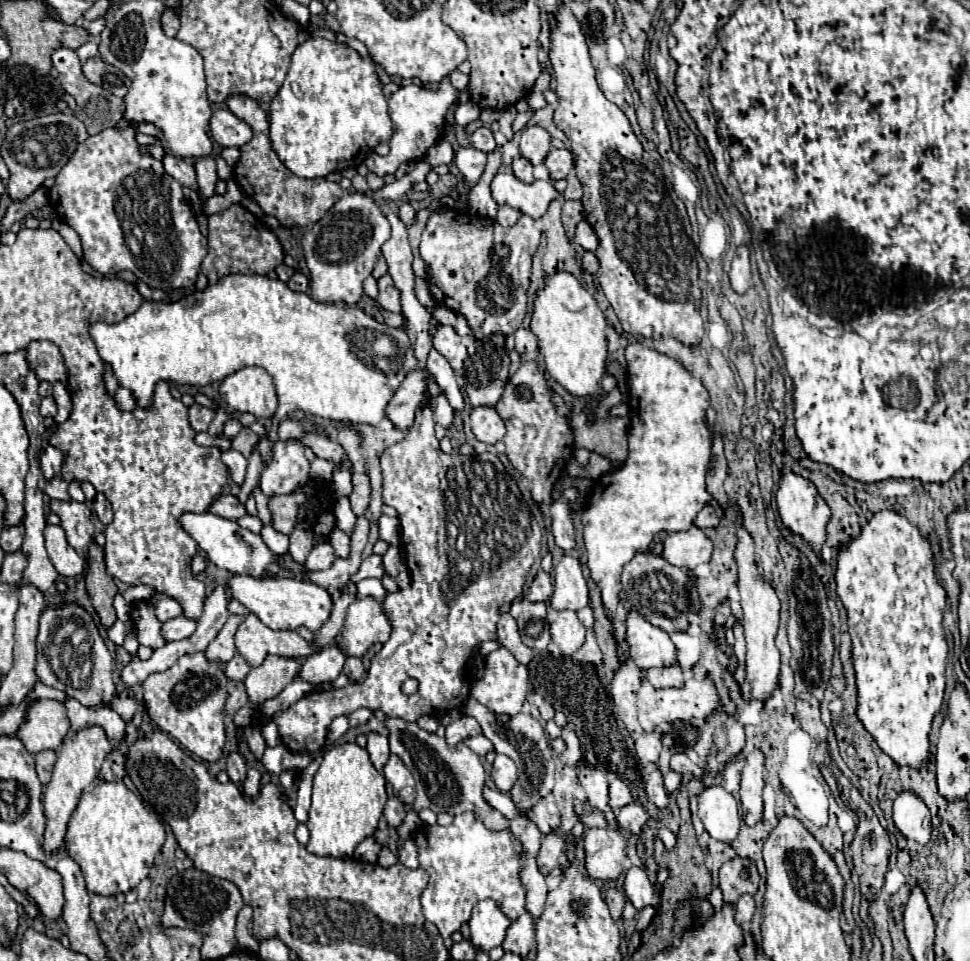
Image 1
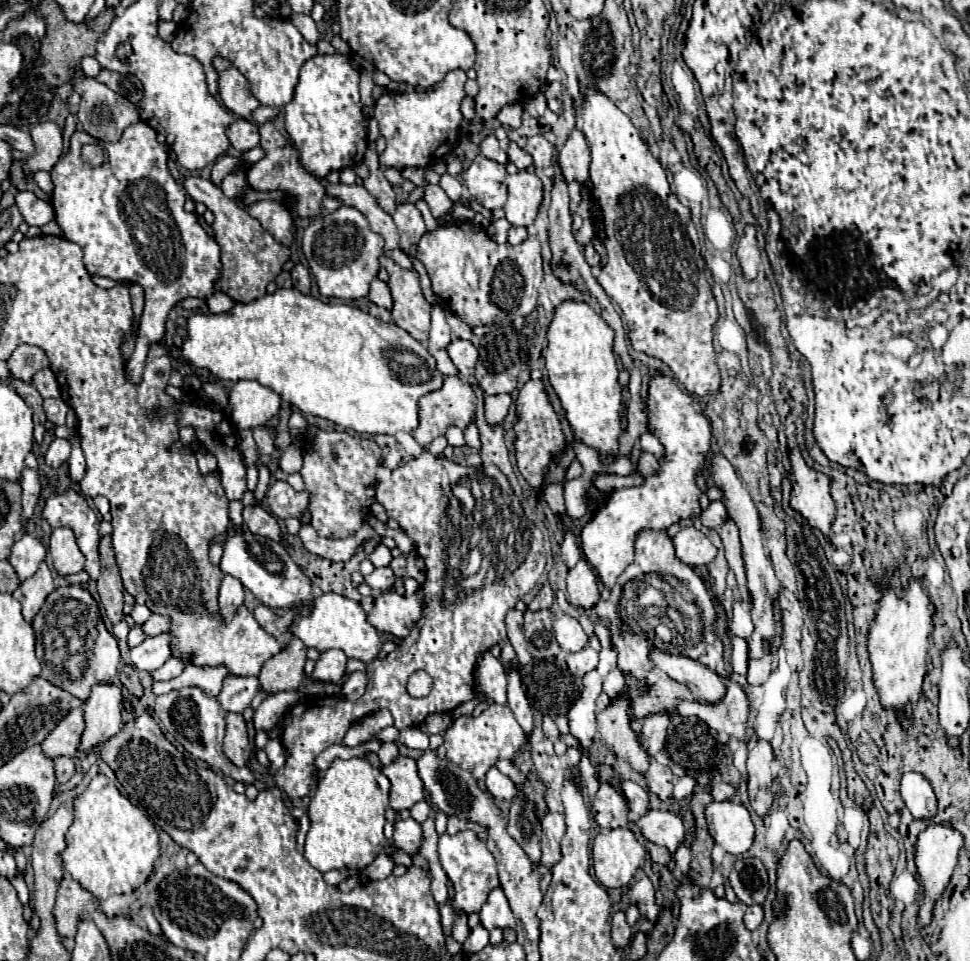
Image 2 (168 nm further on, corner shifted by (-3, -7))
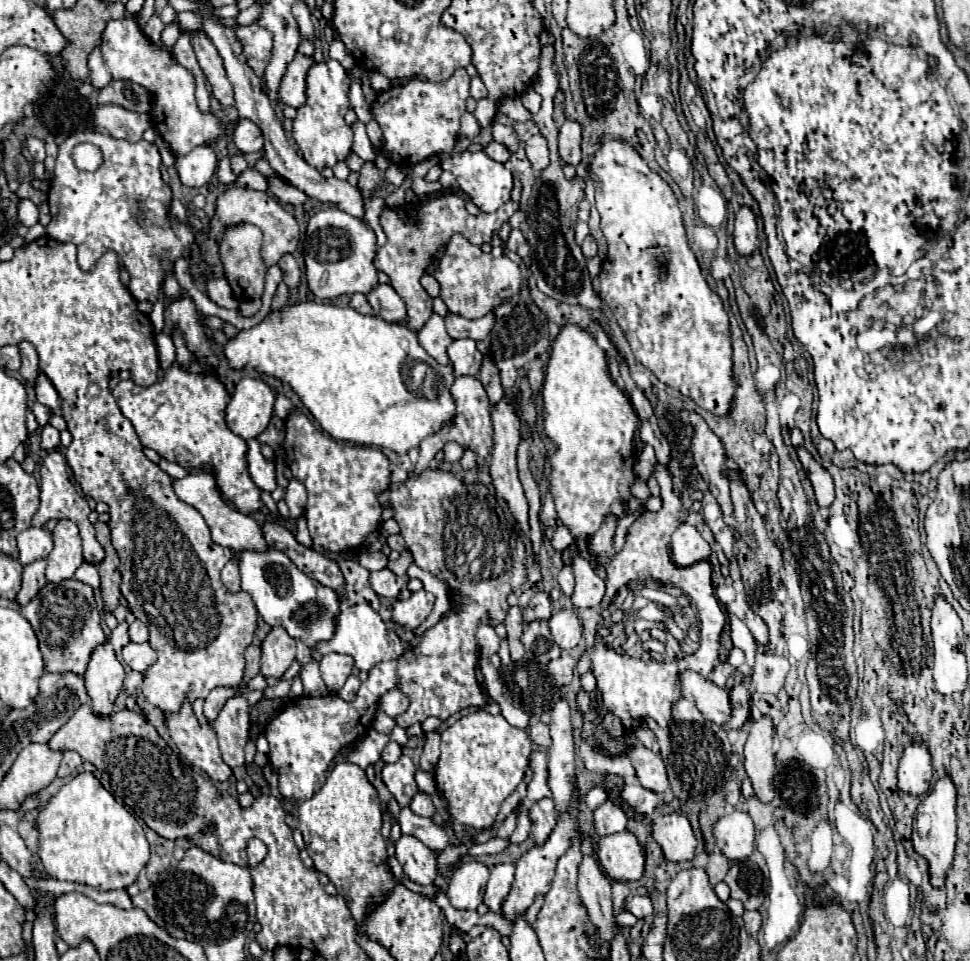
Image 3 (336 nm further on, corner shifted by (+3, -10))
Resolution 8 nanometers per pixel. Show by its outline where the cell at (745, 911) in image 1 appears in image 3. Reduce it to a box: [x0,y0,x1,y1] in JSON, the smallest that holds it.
[743,910,761,936]

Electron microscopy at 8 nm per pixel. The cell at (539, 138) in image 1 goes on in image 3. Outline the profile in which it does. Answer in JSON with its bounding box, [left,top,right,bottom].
[525,134,549,172]

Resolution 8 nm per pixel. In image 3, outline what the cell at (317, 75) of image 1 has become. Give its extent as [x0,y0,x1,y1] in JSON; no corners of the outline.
[293,60,353,168]

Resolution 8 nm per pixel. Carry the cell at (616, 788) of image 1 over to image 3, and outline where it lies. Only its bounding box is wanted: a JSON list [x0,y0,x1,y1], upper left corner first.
[621,784,659,816]

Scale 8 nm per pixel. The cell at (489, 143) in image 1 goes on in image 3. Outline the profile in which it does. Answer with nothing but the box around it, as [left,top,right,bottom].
[483,142,511,164]

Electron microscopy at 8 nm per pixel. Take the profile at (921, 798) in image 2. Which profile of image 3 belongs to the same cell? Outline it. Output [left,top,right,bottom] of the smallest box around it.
[899,744,931,796]

